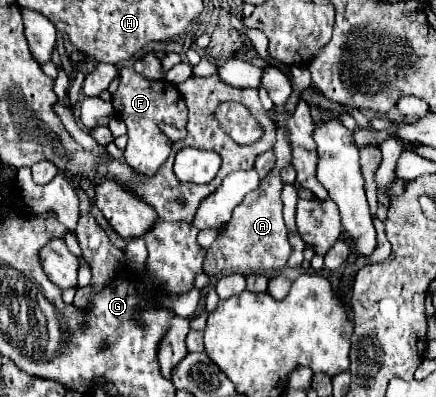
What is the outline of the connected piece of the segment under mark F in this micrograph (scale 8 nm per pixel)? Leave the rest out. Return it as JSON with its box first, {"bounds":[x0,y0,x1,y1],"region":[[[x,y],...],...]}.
{"bounds":[113,62,187,176],"region":[[[127,62],[121,66],[121,84],[113,94],[113,106],[127,124],[129,142],[123,158],[143,176],[157,174],[171,152],[171,140],[163,134],[159,124],[171,124],[175,128],[185,128],[187,124],[187,106],[177,86],[169,82],[149,82],[133,70],[133,62]]]}

